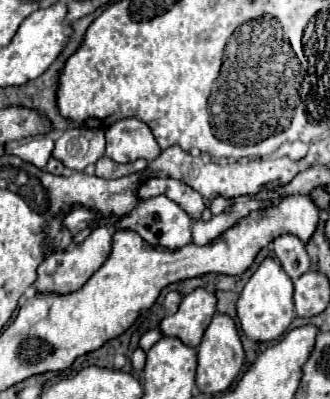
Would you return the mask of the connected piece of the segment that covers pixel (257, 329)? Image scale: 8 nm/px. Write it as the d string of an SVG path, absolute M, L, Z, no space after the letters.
M265 258L253 276L247 280L245 288L237 300L237 318L243 334L255 342L271 342L277 340L295 318L293 310L293 282L281 268L281 264L273 258Z

